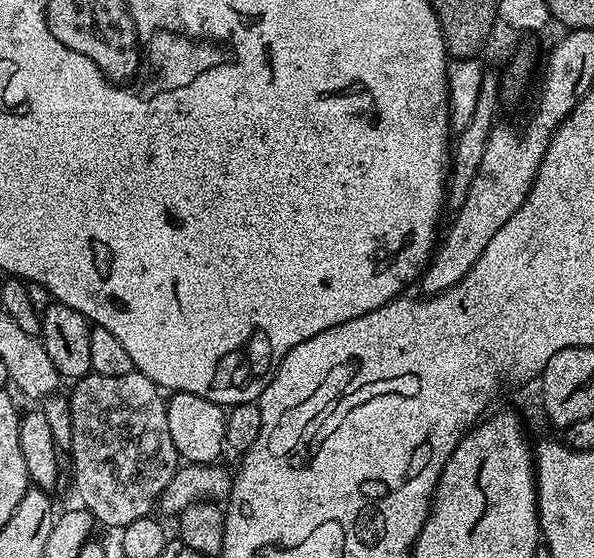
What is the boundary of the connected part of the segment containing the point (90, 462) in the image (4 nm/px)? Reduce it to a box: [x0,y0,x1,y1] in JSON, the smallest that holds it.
[68,371,180,528]

